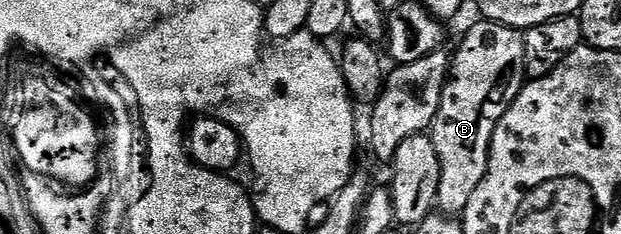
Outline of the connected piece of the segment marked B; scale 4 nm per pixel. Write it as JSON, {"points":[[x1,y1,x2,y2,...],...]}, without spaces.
{"points":[[484,18,478,21,478,24,470,26,469,33,462,38,457,53,455,51,452,53,449,79,445,84,442,101,439,102,438,112,434,116,431,127,435,154,439,154,439,166,441,167,437,208,445,214,464,213,467,202,471,202,471,194,475,194,479,182,483,182,487,174,489,147,491,138,495,134,495,126,503,118,503,114,507,114,507,110,527,83,525,59,523,58,524,31]]}

